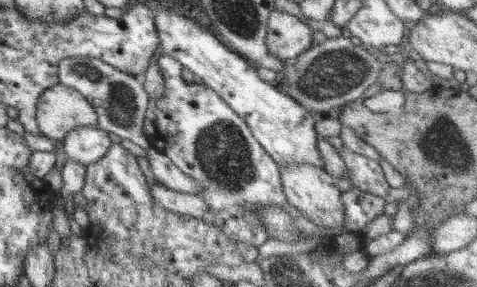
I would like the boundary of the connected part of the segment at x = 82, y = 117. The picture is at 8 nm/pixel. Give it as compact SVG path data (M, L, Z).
M62 83L49 86L39 97L36 121L43 135L61 142L74 128L98 126L97 113L90 102Z

